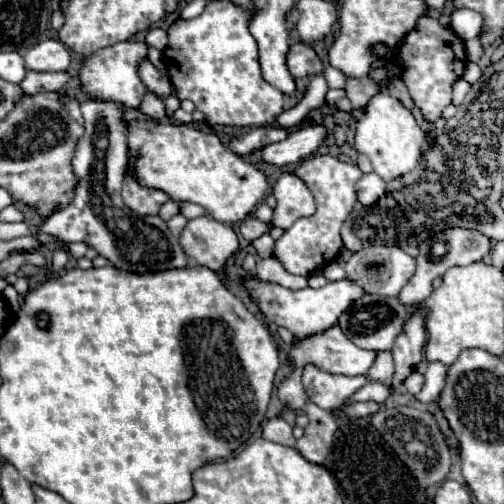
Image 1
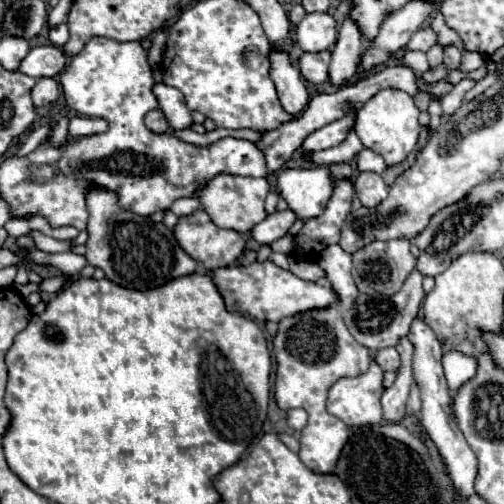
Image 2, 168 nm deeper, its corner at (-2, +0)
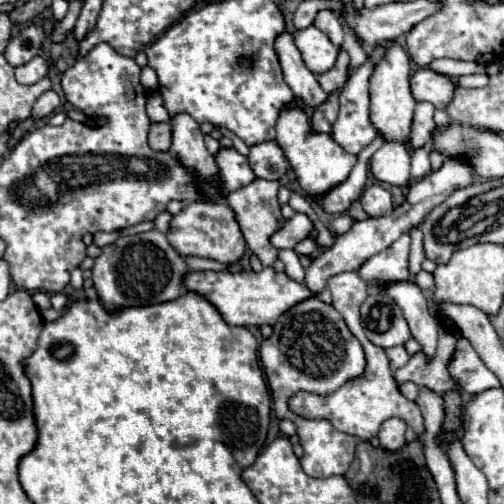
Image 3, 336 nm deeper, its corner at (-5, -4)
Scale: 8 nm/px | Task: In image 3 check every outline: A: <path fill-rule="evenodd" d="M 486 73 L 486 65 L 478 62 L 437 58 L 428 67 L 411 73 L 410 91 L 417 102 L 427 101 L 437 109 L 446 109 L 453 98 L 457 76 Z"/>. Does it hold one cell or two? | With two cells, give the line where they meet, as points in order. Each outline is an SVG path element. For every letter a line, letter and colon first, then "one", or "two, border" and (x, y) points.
A: two, border (428, 67), (441, 73), (453, 79)

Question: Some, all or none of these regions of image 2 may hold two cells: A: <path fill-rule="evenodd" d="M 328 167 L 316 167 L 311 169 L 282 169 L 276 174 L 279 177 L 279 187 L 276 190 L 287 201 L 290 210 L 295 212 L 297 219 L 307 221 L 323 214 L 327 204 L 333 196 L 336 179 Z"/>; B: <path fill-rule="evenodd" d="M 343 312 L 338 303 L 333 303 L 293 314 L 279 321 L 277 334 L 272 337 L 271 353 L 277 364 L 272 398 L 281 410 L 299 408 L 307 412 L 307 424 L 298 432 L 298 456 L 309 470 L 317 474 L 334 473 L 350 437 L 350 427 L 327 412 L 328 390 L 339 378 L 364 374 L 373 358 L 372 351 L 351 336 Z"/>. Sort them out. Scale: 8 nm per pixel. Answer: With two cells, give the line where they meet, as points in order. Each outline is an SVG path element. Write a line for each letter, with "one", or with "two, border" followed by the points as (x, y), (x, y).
A: one
B: one

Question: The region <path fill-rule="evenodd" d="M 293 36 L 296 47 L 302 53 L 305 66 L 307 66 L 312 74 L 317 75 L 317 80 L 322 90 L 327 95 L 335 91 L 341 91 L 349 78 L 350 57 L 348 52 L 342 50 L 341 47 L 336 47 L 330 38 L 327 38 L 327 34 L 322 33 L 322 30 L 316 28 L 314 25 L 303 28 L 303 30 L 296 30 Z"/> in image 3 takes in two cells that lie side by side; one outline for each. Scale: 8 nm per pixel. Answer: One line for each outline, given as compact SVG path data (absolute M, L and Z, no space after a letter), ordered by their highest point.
M310 25L303 30L296 30L293 36L303 62L312 74L325 73L334 66L341 47L336 47L322 30Z
M341 49L334 66L328 69L327 72L317 75L318 83L327 95L335 91L341 91L346 85L349 78L349 62L348 52Z

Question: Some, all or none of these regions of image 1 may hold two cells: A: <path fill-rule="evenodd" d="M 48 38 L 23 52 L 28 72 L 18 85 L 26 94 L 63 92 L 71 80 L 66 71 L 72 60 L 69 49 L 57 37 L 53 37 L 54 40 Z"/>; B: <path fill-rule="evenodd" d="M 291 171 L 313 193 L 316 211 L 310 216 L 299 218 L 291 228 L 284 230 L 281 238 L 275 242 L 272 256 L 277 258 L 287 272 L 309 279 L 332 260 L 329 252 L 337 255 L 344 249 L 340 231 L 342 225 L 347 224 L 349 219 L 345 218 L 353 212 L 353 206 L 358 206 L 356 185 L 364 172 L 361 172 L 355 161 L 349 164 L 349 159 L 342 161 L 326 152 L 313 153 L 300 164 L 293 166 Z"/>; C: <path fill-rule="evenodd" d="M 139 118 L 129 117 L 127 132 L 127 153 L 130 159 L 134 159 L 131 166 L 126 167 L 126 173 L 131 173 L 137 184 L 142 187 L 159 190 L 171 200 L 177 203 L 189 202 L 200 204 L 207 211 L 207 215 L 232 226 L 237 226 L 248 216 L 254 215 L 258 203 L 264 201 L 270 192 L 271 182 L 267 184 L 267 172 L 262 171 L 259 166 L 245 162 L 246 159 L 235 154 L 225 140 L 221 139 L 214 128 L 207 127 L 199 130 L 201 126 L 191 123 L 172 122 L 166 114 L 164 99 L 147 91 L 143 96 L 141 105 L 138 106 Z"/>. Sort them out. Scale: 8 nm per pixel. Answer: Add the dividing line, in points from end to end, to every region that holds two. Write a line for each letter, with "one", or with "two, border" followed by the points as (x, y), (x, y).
A: two, border (28, 70), (47, 71), (65, 71)
B: one
C: two, border (140, 115), (157, 120), (167, 119)

